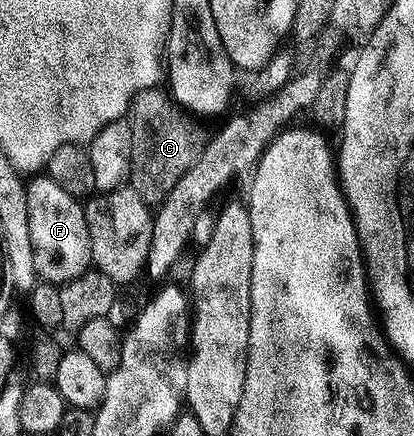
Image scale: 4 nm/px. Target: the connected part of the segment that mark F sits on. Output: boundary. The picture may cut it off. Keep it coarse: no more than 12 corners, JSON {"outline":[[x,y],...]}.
{"outline":[[46,176],[26,187],[36,275],[62,284],[92,261],[84,203]]}

